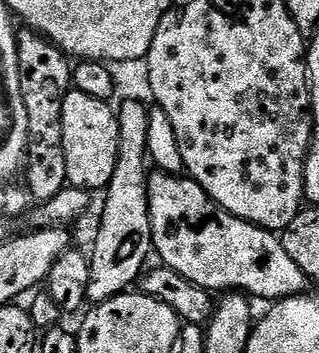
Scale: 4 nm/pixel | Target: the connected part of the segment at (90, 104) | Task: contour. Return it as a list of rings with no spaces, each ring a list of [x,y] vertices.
[[[70,88],[67,99],[63,99],[63,155],[67,155],[67,182],[75,189],[104,190],[111,183],[111,175],[115,175],[115,167],[119,159],[119,123],[117,122],[117,109],[110,102],[95,99],[95,95],[83,95],[83,91]]]

